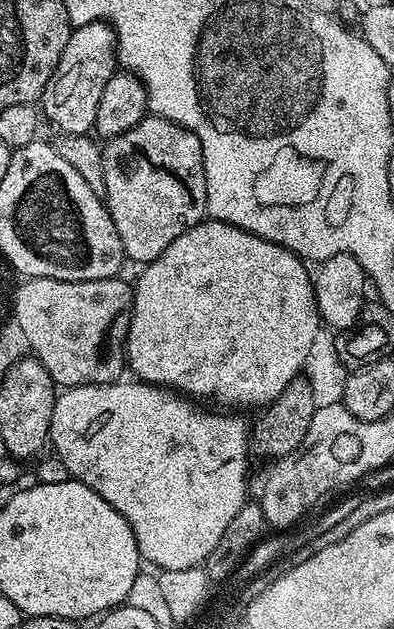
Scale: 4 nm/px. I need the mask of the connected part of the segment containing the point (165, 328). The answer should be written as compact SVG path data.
M203 220L195 228L183 232L183 236L171 240L171 244L167 244L163 253L142 270L145 271L138 276L133 286L133 308L129 311L129 332L125 336L127 366L131 374L133 370L134 379L147 382L151 386L164 386L167 390L188 396L193 400L214 398L218 402L216 405L221 408L237 408L233 406L264 408L275 401L279 392L283 392L283 388L287 388L287 384L291 384L293 379L304 371L307 352L310 351L315 334L317 330L322 329L323 323L313 295L310 267L297 254L226 222Z

